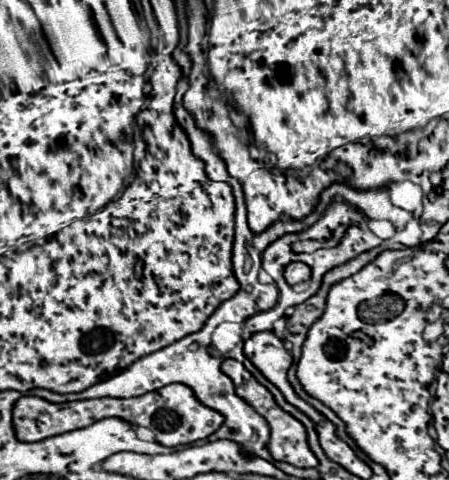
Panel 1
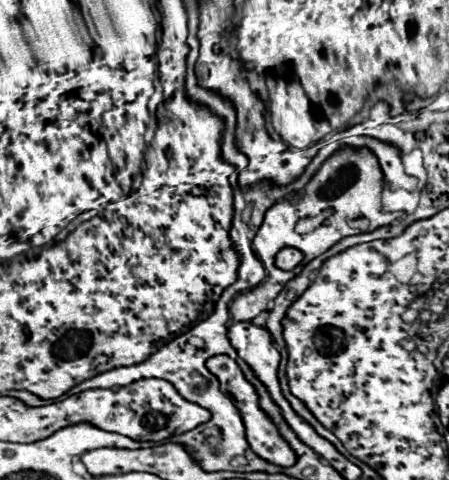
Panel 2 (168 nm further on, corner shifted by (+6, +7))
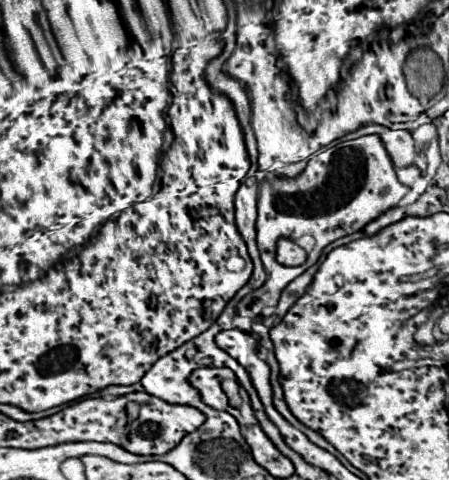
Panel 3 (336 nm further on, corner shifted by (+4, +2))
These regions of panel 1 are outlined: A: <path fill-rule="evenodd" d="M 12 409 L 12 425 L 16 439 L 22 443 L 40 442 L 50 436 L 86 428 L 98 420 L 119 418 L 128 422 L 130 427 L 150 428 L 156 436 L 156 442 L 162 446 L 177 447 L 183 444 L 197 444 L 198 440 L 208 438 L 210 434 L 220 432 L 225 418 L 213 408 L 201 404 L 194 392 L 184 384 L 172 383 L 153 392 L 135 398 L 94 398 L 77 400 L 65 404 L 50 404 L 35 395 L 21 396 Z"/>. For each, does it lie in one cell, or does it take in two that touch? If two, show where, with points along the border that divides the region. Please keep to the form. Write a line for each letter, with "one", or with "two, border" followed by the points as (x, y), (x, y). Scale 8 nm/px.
A: one

